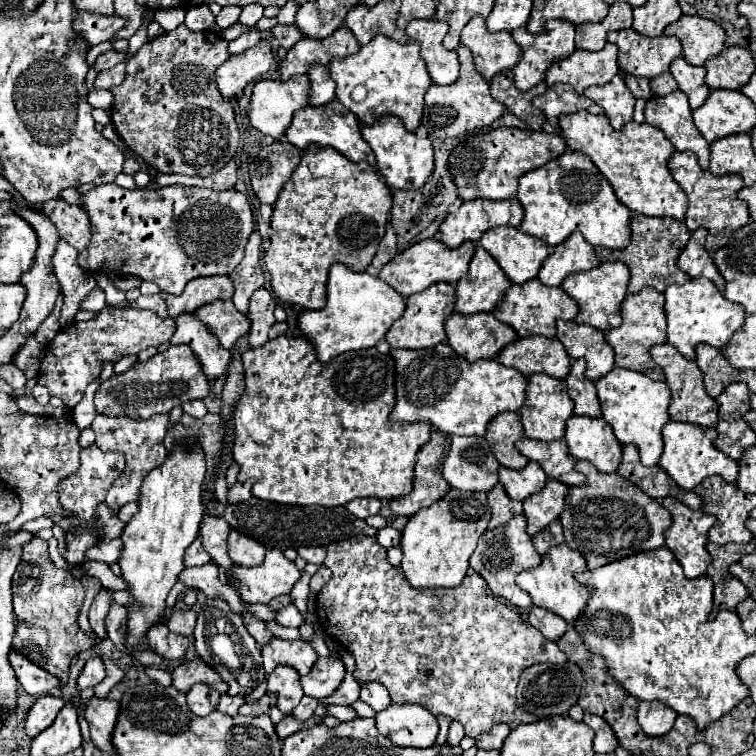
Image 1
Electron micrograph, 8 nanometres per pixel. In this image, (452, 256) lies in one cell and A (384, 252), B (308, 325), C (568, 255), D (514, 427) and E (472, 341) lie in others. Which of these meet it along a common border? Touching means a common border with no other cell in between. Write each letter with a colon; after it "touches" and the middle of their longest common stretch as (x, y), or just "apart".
A: touches (388, 260)
B: touches (392, 287)
C: apart
D: apart
E: apart

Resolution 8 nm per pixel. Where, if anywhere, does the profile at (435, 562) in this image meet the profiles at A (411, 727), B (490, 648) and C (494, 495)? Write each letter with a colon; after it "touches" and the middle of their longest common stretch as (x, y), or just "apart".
A: apart
B: touches (428, 587)
C: touches (489, 510)

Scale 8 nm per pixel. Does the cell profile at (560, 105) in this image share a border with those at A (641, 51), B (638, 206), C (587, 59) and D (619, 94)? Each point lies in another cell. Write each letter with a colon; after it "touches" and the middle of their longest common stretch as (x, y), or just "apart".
A: apart
B: touches (568, 113)
C: touches (567, 84)
D: touches (588, 97)

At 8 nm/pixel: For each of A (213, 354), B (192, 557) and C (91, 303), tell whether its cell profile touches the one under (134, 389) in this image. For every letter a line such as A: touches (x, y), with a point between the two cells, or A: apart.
A: touches (195, 358)
B: apart
C: apart

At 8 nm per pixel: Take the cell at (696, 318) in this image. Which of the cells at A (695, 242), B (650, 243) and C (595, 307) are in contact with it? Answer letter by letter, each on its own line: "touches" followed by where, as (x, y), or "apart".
A: touches (710, 281)
B: touches (676, 284)
C: apart

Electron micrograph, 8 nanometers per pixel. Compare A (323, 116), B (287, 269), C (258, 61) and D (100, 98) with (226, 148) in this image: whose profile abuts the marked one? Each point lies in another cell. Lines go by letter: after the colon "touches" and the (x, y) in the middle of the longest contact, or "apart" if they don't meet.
A: apart
B: apart
C: touches (215, 81)
D: touches (113, 99)

